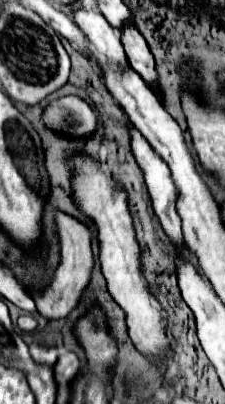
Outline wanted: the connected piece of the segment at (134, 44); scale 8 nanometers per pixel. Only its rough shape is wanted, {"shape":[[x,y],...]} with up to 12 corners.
{"shape":[[129,21],[121,45],[129,65],[147,81],[157,81],[153,55]]}

